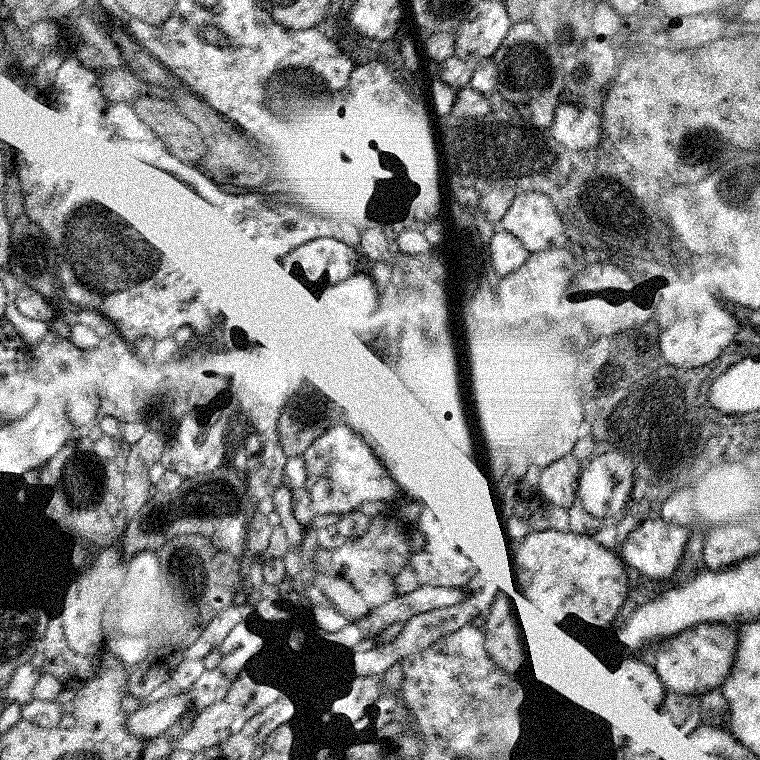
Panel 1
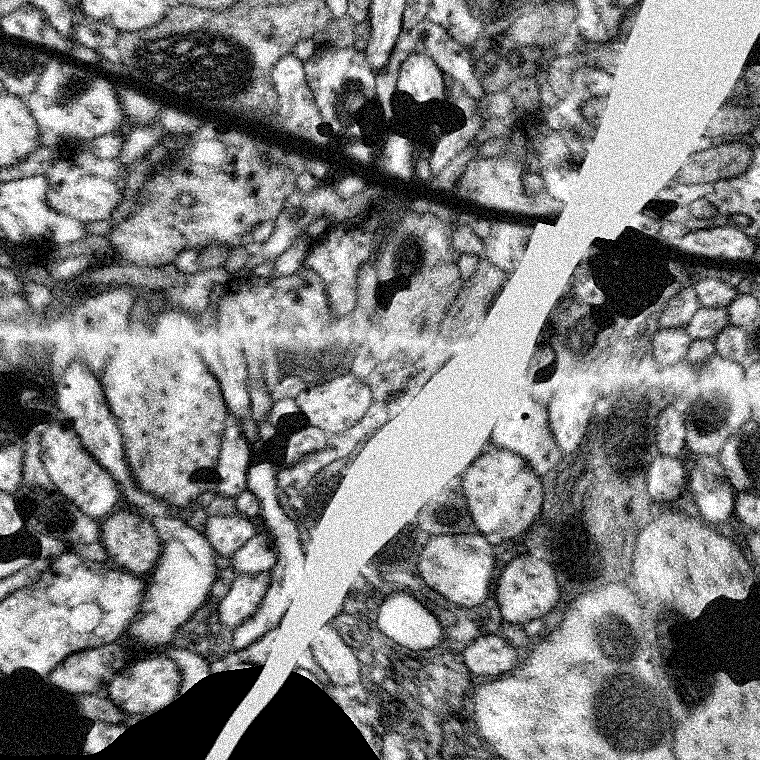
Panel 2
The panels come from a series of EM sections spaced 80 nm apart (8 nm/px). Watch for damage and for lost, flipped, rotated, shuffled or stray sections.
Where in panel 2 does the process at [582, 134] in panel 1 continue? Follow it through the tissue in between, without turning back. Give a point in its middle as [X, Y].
[665, 478]

